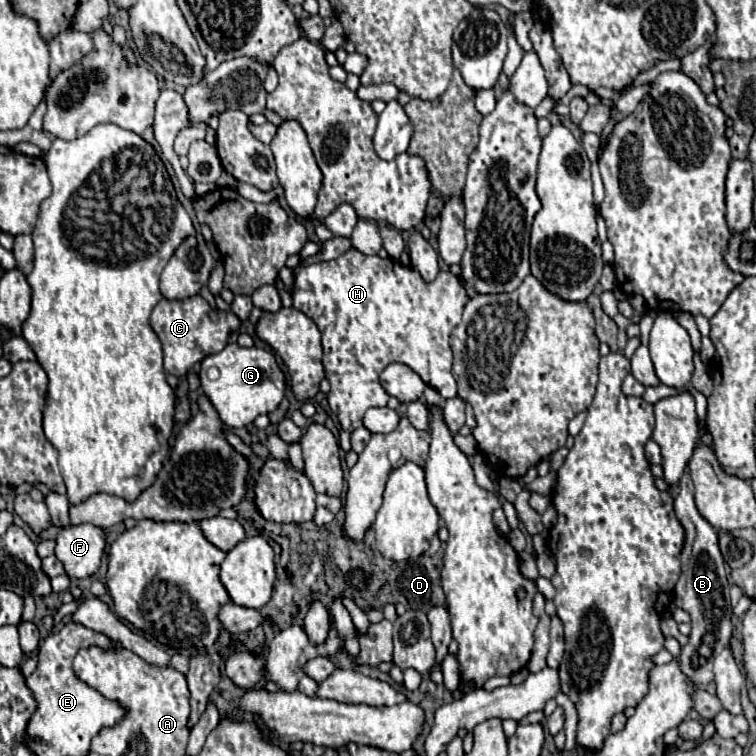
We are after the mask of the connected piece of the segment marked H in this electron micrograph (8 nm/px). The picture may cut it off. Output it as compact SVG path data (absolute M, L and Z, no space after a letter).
M350 247L338 259L318 261L308 267L296 267L296 285L294 285L294 307L308 315L322 333L324 345L324 369L326 379L332 389L328 393L330 409L336 413L344 431L352 433L362 425L362 417L370 407L384 407L388 403L388 393L380 387L380 373L390 363L408 363L426 385L438 389L446 399L456 397L456 381L452 377L452 351L448 337L452 329L462 319L464 303L468 301L466 289L450 271L440 271L438 277L430 283L424 281L416 269L404 267L394 259L382 259L378 255L364 255L358 249Z

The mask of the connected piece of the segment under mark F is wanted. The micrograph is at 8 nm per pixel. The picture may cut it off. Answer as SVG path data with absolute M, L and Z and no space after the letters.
M76 525L62 529L56 537L56 557L64 563L68 577L88 577L98 565L106 549L106 531L96 525Z

